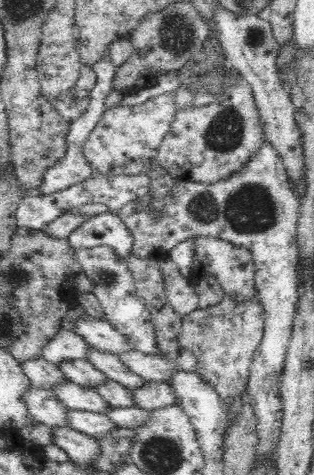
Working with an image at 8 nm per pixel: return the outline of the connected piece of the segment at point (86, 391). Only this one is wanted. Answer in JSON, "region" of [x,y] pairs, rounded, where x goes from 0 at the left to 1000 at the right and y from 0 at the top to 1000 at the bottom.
{"region":[[[191,804],[169,825],[217,861],[274,863],[306,872],[338,872],[357,855],[338,848],[315,827],[296,817],[252,813],[236,804]]]}

